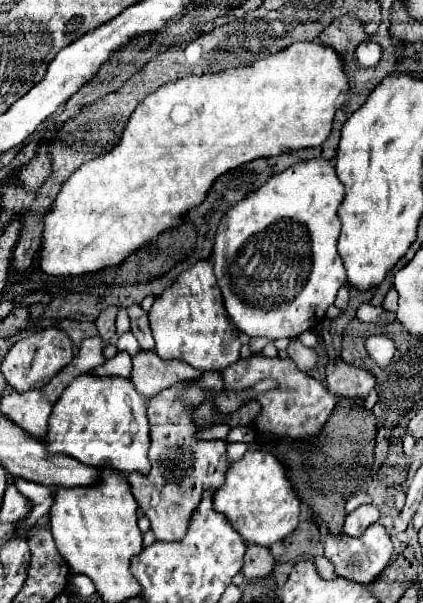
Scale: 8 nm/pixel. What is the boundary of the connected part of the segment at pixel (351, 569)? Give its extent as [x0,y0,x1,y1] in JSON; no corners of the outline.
[319,522,393,584]

